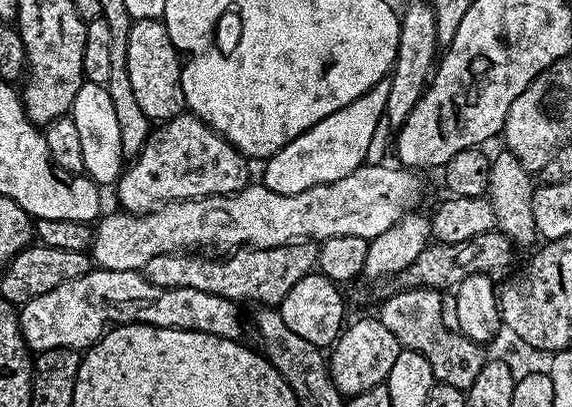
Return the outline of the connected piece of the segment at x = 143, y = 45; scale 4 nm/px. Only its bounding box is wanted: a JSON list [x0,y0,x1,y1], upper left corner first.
[127,20,187,122]

